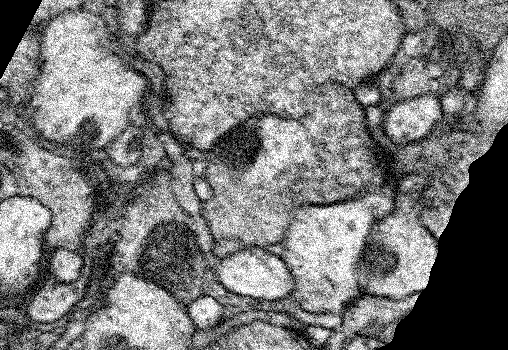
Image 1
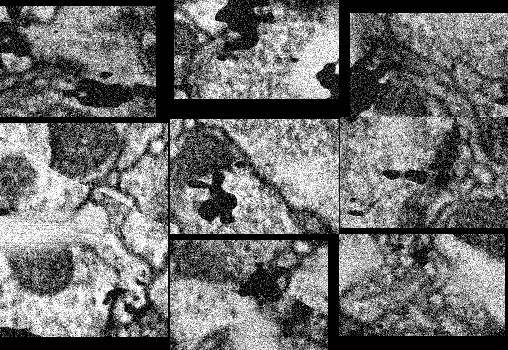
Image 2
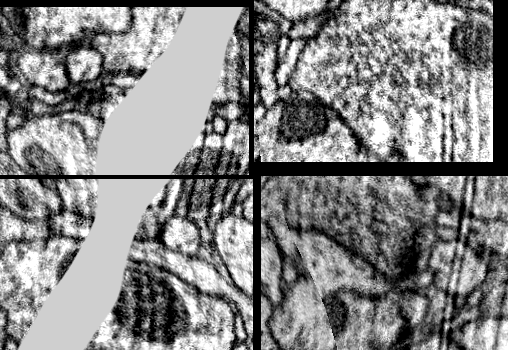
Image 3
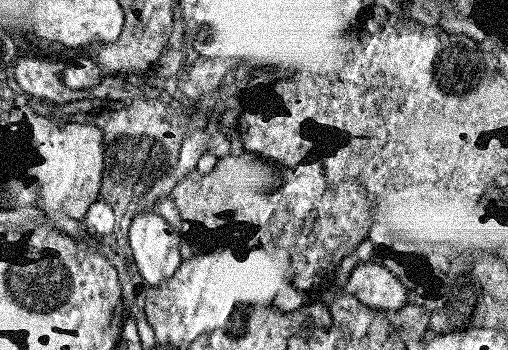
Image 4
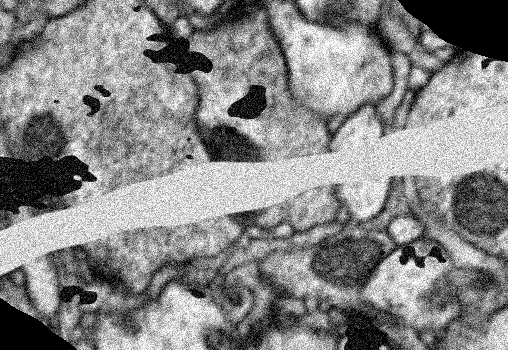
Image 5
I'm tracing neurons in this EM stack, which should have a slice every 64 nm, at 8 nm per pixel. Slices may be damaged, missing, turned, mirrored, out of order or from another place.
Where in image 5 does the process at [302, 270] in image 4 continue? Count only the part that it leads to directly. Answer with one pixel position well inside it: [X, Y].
[256, 130]

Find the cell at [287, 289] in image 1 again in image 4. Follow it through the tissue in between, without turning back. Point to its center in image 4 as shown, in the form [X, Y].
[155, 246]

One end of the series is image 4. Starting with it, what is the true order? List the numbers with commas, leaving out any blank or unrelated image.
4, 1, 5, 3, 2

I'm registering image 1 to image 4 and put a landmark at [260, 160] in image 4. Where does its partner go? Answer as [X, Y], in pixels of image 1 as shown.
[225, 141]

